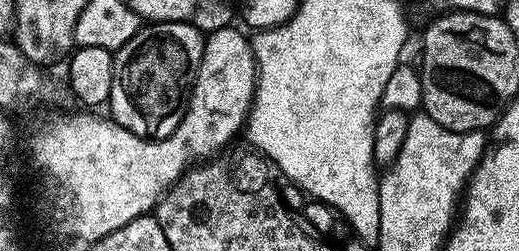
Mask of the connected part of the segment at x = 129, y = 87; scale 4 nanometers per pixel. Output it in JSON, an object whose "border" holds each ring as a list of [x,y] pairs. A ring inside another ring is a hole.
{"border":[[[155,23],[139,26],[138,32],[134,34],[132,39],[124,44],[119,51],[113,52],[114,56],[114,72],[112,73],[112,93],[108,104],[109,114],[112,116],[113,122],[119,123],[124,129],[128,129],[132,133],[136,133],[142,139],[166,139],[177,129],[180,121],[186,112],[186,100],[190,98],[190,92],[194,90],[194,82],[196,81],[196,73],[200,69],[200,61],[202,60],[202,44],[204,42],[203,32],[197,27],[188,25],[187,23]]]}

